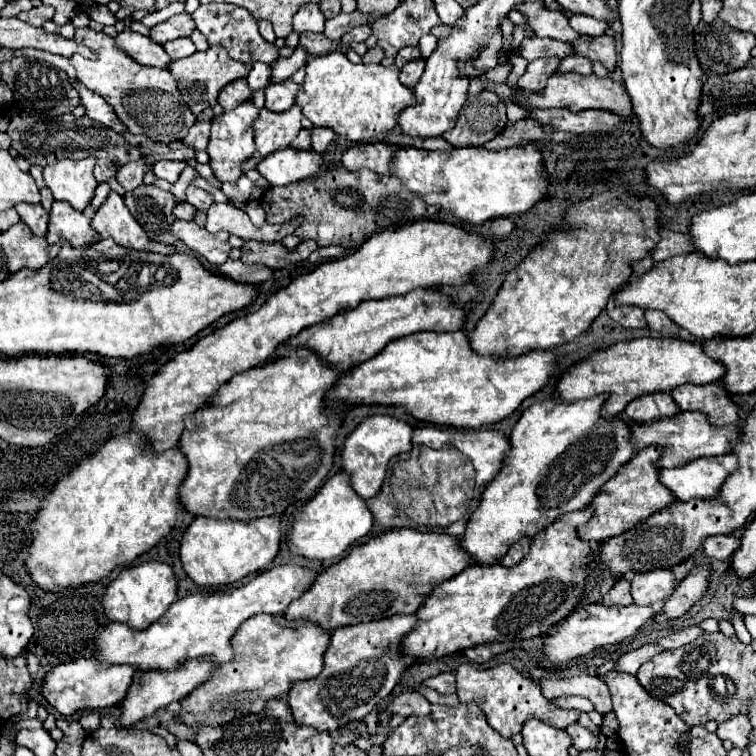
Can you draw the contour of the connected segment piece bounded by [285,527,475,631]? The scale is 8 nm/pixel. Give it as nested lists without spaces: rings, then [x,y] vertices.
[[[409,527],[391,529],[355,547],[347,557],[323,571],[313,583],[313,589],[307,589],[289,605],[285,617],[315,619],[323,629],[333,631],[337,627],[379,621],[391,615],[417,613],[435,587],[453,579],[473,563],[471,553],[461,547],[461,535],[421,533]]]

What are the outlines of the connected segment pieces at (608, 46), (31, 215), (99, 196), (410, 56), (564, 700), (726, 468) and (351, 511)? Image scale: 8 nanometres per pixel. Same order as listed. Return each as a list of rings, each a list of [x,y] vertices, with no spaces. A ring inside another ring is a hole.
[[[609,35],[595,37],[591,43],[587,43],[583,37],[577,41],[575,49],[579,53],[585,53],[593,61],[601,61],[607,71],[615,71],[617,65],[617,51],[615,51],[615,39]]]
[[[17,203],[15,211],[19,213],[21,221],[25,221],[29,225],[29,229],[33,231],[33,235],[45,237],[49,215],[47,215],[47,211],[39,203],[37,205],[33,205],[33,203]]]
[[[99,183],[97,189],[95,189],[95,195],[93,195],[91,203],[89,203],[89,211],[97,211],[99,205],[105,201],[107,193],[109,193],[109,185],[107,185],[107,183]]]
[[[405,47],[405,49],[401,49],[401,51],[397,53],[397,57],[395,57],[395,65],[401,67],[401,65],[405,65],[407,61],[413,61],[413,59],[421,59],[421,51],[419,51],[419,47]]]
[[[559,697],[553,701],[553,705],[559,709],[575,709],[575,711],[585,711],[585,713],[593,711],[593,703],[585,697]]]
[[[729,453],[729,457],[703,457],[701,461],[693,461],[693,465],[661,469],[659,479],[681,501],[691,501],[695,497],[717,499],[723,483],[737,469],[737,457]]]
[[[337,473],[323,483],[317,495],[301,509],[289,531],[289,549],[295,555],[309,559],[333,559],[339,557],[351,543],[367,535],[373,527],[373,513],[367,503],[353,491],[347,473]]]

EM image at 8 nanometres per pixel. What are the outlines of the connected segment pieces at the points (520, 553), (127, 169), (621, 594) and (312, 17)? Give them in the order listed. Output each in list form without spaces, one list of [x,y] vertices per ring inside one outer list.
[[[521,539],[521,541],[517,541],[517,543],[513,543],[513,545],[509,547],[509,551],[499,559],[499,563],[505,565],[505,567],[513,567],[513,565],[517,565],[527,553],[529,553],[529,541]]]
[[[139,159],[135,163],[127,163],[117,171],[117,181],[125,187],[125,191],[133,191],[141,185],[141,175],[143,175],[143,165],[145,161]]]
[[[621,577],[621,579],[603,595],[603,603],[605,603],[605,605],[623,605],[623,607],[629,605],[629,603],[633,603],[631,593],[629,593],[629,587],[631,587],[631,583]]]
[[[315,3],[303,5],[297,11],[297,15],[293,17],[293,29],[297,33],[305,33],[305,31],[321,33],[323,31],[323,25],[325,25],[325,17],[323,17],[319,5],[315,5]]]

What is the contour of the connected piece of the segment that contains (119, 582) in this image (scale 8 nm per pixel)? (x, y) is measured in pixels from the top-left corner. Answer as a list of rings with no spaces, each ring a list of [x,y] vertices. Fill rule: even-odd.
[[[145,561],[133,567],[121,569],[121,573],[107,585],[103,607],[111,621],[129,625],[131,629],[147,629],[153,621],[167,613],[177,599],[177,579],[173,569],[161,561]]]

